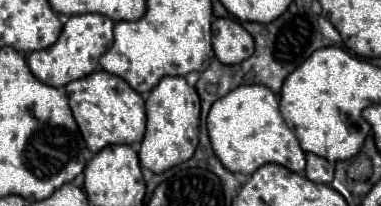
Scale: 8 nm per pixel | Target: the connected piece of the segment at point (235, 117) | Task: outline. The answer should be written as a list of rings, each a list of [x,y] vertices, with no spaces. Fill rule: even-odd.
[[[240,85],[214,101],[208,113],[208,135],[216,157],[232,173],[252,175],[266,163],[278,163],[294,173],[306,167],[304,151],[280,115],[276,95],[264,85]]]

